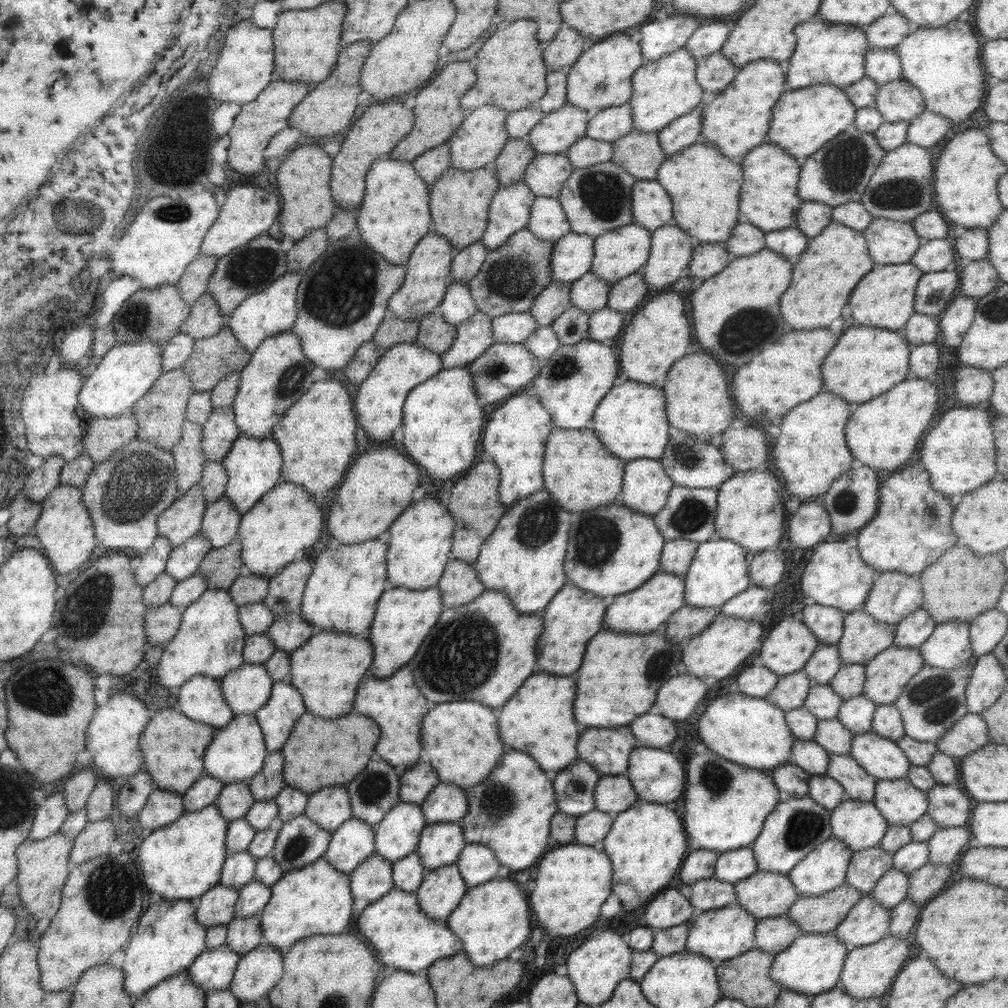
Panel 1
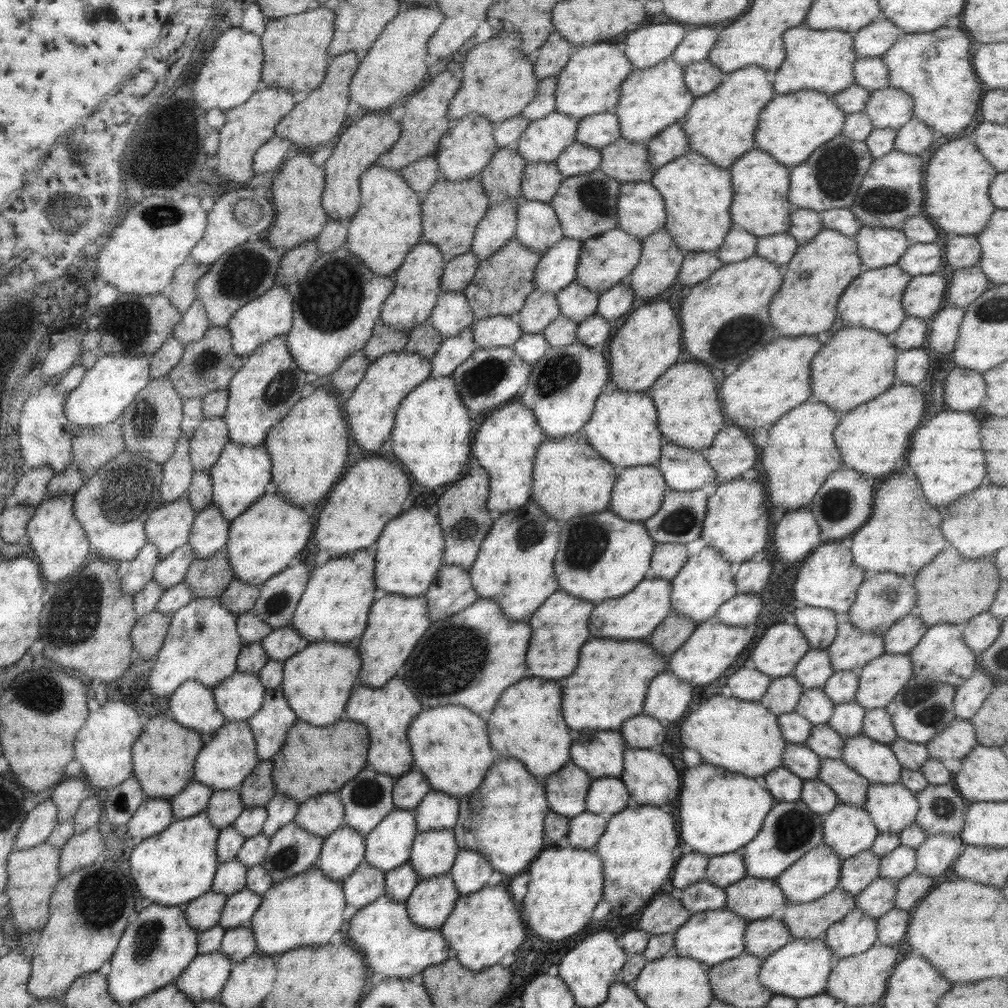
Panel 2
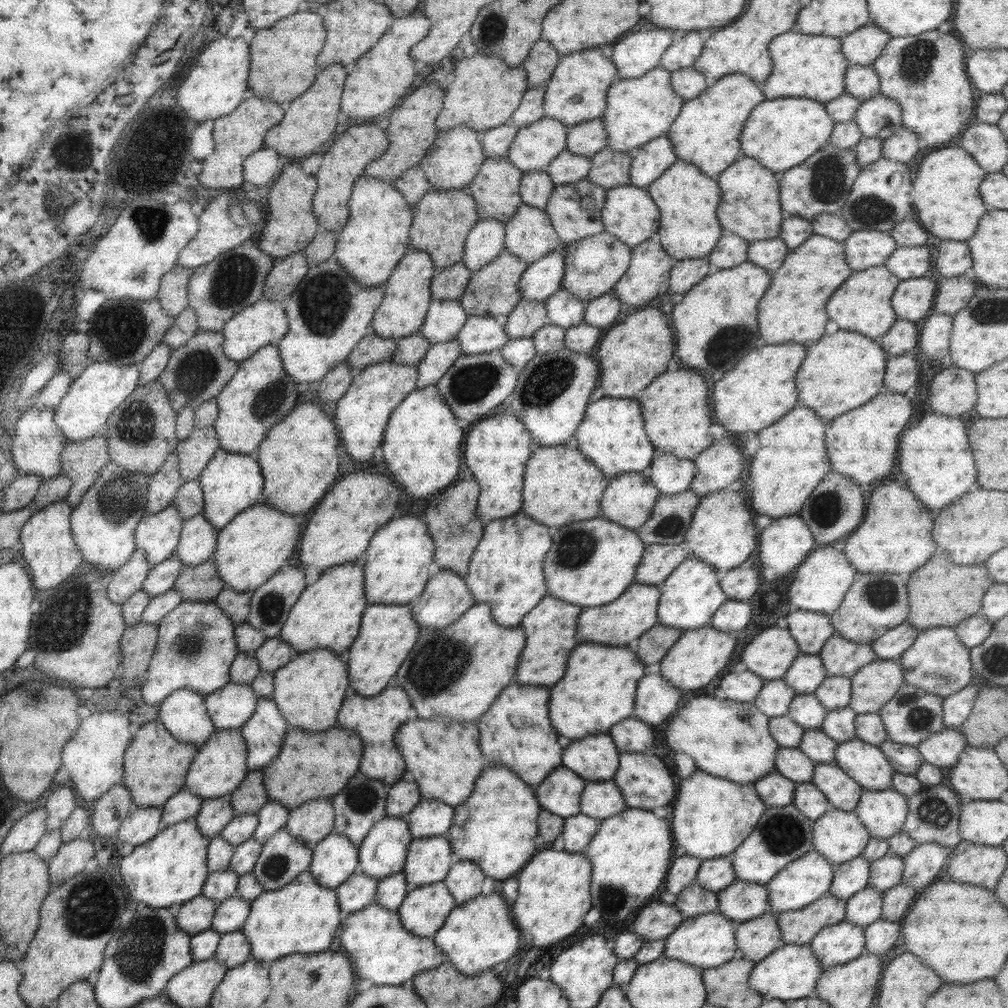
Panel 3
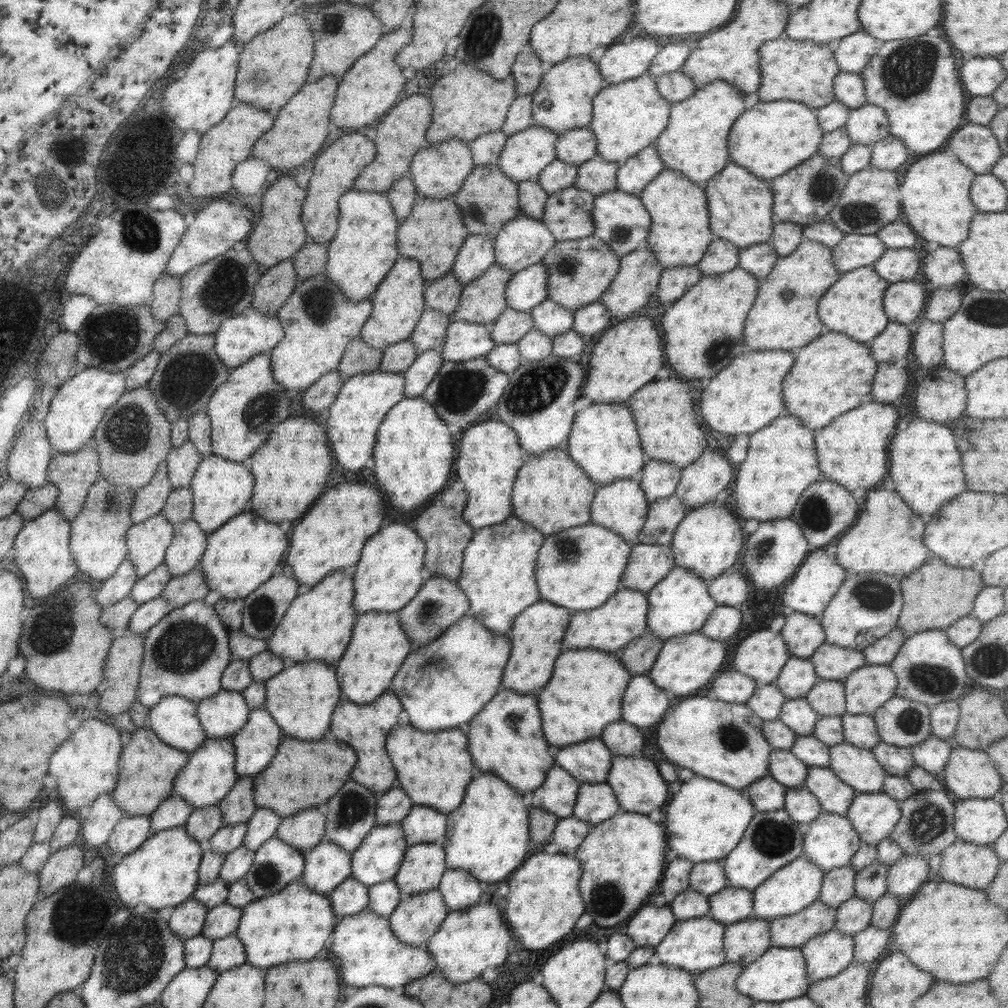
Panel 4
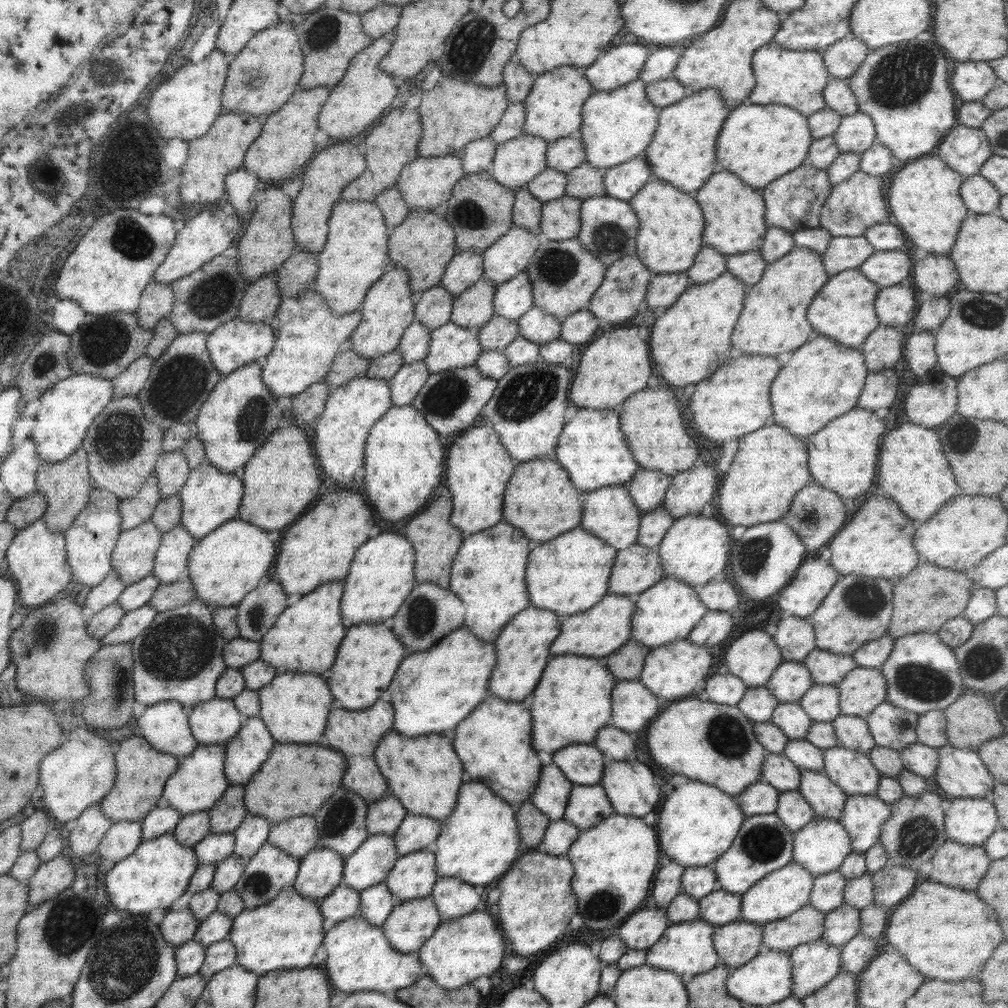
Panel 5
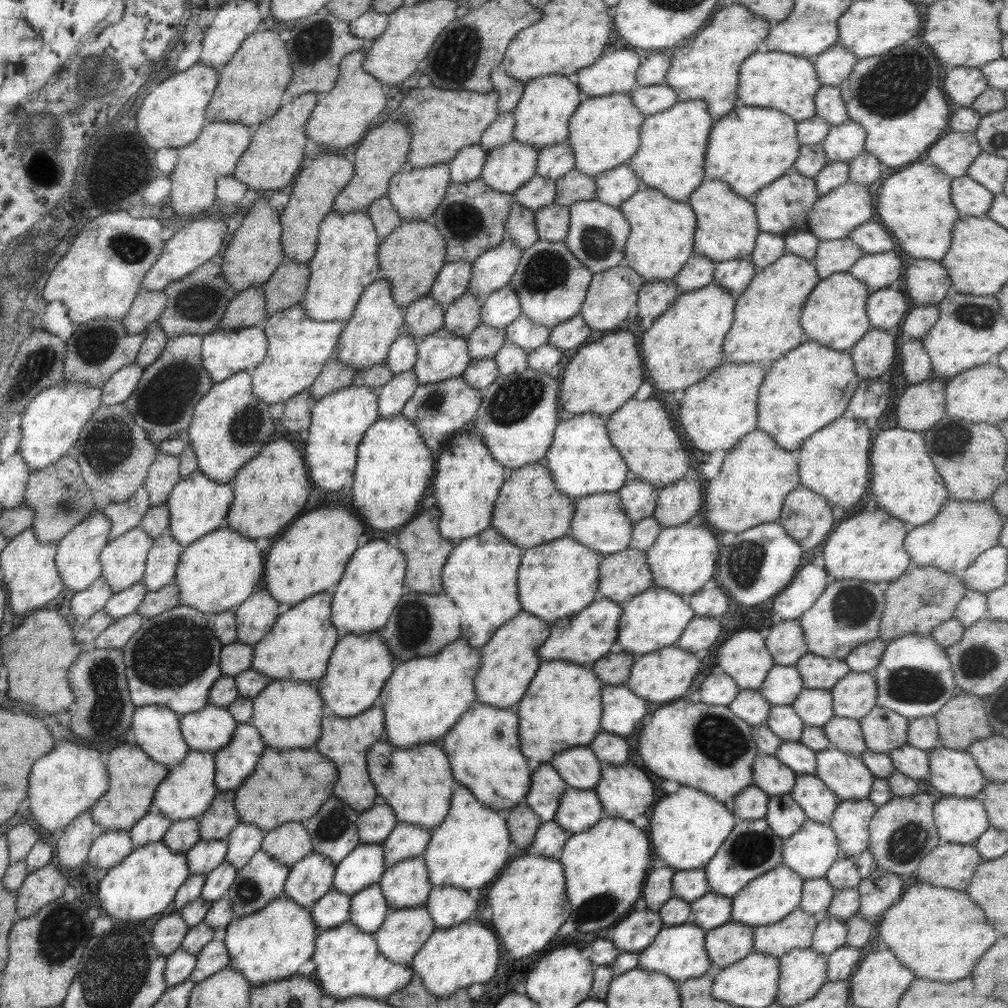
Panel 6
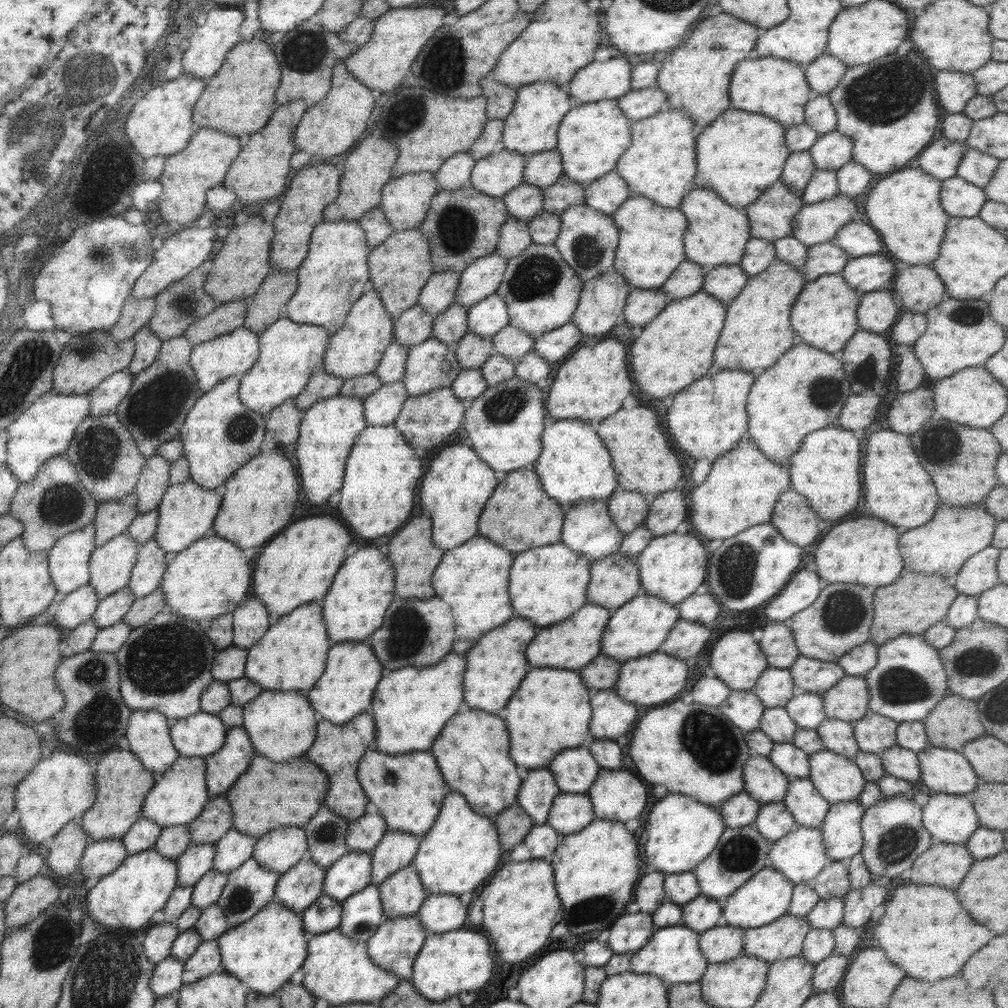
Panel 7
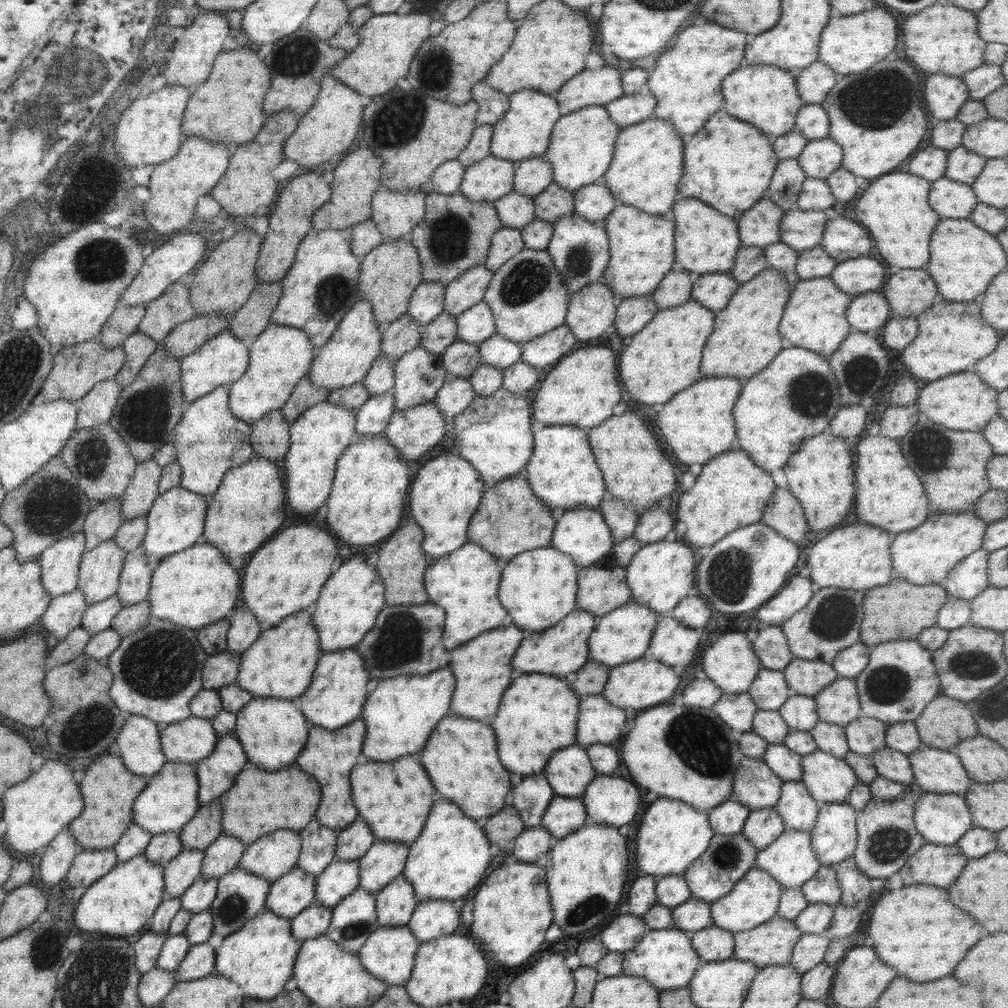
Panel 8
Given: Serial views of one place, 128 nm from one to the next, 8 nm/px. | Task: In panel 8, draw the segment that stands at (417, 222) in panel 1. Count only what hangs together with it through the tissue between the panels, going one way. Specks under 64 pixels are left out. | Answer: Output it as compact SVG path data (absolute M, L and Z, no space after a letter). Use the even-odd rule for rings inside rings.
M310 229L294 249L295 257L287 273L279 280L281 297L271 311L271 323L297 328L307 334L317 351L333 333L346 310L357 300L357 279L361 257L353 256L349 248L349 230Z

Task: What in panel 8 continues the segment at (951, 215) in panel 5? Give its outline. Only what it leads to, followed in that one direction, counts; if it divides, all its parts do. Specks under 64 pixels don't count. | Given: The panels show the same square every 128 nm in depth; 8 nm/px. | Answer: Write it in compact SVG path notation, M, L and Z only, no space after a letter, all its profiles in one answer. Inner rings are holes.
M892 171L884 175L879 175L875 181L869 183L867 189L861 193L857 202L855 202L855 220L867 234L871 236L873 242L873 253L881 258L881 262L890 266L892 270L898 269L923 269L929 261L929 237L935 224L940 217L933 212L933 209L927 204L927 191L929 191L931 182L923 180L913 174L902 171Z

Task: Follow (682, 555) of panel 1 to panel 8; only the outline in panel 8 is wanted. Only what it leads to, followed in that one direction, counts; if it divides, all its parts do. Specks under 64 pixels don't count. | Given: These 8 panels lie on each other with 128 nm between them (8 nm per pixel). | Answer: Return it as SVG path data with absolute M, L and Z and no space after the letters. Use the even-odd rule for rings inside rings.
M595 564L579 568L575 609L598 618L626 604L630 598L623 567L615 566L608 570Z

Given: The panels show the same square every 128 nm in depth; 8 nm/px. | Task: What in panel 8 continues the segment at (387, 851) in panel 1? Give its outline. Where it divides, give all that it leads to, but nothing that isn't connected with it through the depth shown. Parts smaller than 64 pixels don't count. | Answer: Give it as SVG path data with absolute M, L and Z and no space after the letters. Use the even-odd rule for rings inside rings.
M333 859L315 876L314 901L325 909L333 908L359 885L359 866L356 860Z

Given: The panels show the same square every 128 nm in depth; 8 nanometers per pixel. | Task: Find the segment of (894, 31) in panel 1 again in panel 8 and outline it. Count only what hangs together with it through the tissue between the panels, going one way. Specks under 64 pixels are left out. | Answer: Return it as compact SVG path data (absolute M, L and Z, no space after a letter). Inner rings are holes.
M819 61L812 62L794 77L794 86L803 105L820 104L835 85L838 75Z

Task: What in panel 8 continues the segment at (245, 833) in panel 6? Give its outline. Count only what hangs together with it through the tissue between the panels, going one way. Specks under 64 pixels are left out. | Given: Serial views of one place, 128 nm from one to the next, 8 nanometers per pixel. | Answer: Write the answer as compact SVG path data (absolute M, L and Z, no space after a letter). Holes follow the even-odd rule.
M219 835L209 846L206 846L201 859L201 868L199 877L201 878L219 878L223 874L233 870L237 866L237 861L244 852L245 846L237 838L231 836Z

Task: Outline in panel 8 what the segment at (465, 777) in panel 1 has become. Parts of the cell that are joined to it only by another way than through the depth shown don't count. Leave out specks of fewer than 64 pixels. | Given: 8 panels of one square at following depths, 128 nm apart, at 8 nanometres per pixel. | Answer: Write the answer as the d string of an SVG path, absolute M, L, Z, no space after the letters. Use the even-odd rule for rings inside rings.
M417 756L399 757L389 762L360 760L349 773L351 802L357 810L357 822L365 822L375 841L410 845L419 835L434 798L433 786Z

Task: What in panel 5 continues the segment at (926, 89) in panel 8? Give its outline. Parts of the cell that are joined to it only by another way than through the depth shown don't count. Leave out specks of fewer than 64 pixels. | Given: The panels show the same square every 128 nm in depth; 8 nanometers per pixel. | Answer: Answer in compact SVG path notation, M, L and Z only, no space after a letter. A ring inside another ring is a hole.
M961 62L953 70L948 86L963 103L981 101L999 82L987 62Z

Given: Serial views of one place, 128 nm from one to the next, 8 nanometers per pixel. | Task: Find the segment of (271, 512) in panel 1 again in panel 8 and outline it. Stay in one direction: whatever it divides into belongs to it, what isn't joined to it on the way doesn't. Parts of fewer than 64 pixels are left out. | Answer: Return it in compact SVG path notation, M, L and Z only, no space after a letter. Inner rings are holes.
M202 541L162 558L151 572L145 598L149 602L149 619L167 620L175 626L197 632L219 619L228 618L239 598L241 574L231 569L227 560L215 546Z

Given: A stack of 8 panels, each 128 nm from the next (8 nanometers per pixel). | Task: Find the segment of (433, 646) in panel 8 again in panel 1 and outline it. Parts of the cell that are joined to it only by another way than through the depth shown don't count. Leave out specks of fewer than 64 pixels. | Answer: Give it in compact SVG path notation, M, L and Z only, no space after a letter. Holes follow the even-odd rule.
M453 560L445 564L434 586L439 590L443 609L467 604L485 590L483 584L477 580L473 566Z

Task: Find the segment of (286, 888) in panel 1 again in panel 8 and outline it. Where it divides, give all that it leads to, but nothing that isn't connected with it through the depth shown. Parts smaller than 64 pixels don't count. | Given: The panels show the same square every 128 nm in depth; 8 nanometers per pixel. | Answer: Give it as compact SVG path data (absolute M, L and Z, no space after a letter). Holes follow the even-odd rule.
M263 908L215 948L213 973L239 987L244 998L269 1000L281 994L283 984L290 980L293 963L301 944L301 941L290 936L289 928L290 920L278 918Z

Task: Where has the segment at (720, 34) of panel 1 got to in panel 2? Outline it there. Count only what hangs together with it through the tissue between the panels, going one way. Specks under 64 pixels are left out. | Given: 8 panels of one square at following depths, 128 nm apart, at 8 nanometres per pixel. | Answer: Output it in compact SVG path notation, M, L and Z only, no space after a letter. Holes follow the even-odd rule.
M714 26L697 27L693 30L687 30L677 47L671 51L668 56L679 66L685 66L692 62L699 62L706 58L711 46L715 44L718 29Z

